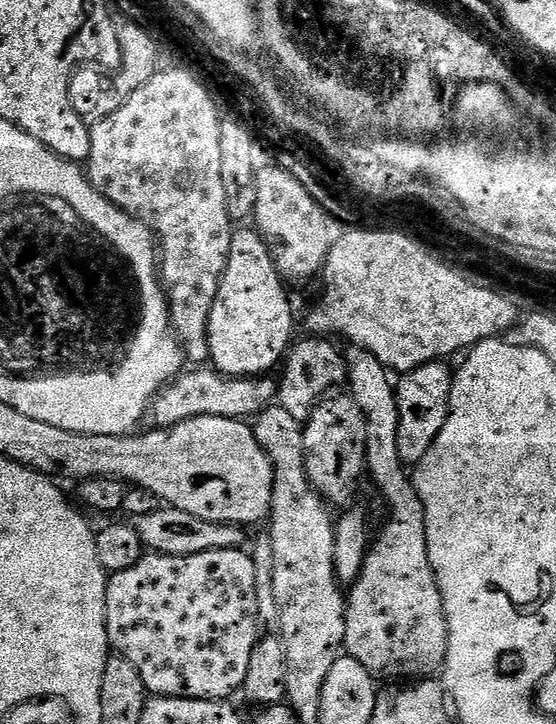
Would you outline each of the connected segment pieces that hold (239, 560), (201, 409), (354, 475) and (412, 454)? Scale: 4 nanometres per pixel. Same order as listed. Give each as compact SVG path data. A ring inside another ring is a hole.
M223 548L210 550L202 554L189 556L161 556L146 554L137 564L130 566L130 570L111 573L108 577L106 590L106 634L108 635L109 649L115 655L126 658L138 674L142 674L142 682L146 686L148 696L169 696L170 698L186 697L187 700L222 700L227 701L243 689L246 682L246 670L250 670L250 654L254 654L254 646L259 642L262 629L262 617L258 610L258 594L256 593L256 579L254 578L254 562L247 551L238 548Z
M188 370L177 376L156 396L150 409L150 420L153 420L156 428L172 428L178 422L186 422L199 416L247 421L259 416L278 396L278 384L272 378L229 378L215 370L192 371L196 372Z
M332 394L329 395L327 398L323 399L320 401L319 404L316 405L316 408L312 413L310 414L310 418L306 423L303 425L304 429L304 465L306 466L306 474L308 475L308 480L309 482L312 483L313 488L315 488L317 494L319 496L323 496L325 501L329 505L337 506L339 507L338 509L344 510L349 507L353 503L352 500L356 496L356 491L359 490L360 484L360 475L363 477L366 472L366 438L368 435L366 434L366 418L362 414L362 410L357 406L355 400L352 399L351 395L344 394L344 396L336 396L340 394Z
M433 362L430 364L423 364L418 366L412 372L405 372L399 377L398 383L395 385L396 401L398 402L398 454L402 458L405 466L415 466L422 458L426 458L426 450L430 450L430 446L434 446L434 442L438 438L438 434L442 430L442 426L448 417L448 407L450 406L450 390L452 389L452 378L454 375L453 369L447 368L447 363Z

